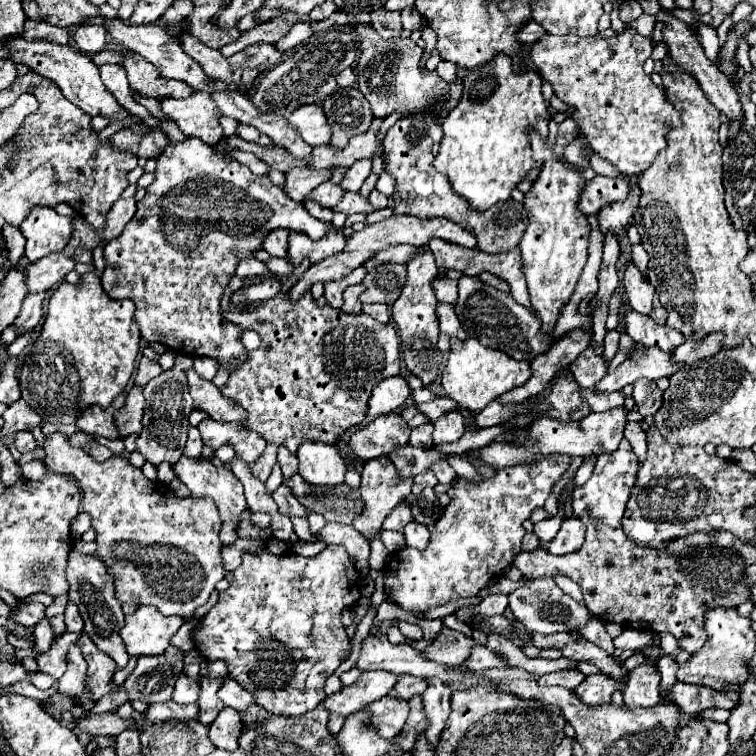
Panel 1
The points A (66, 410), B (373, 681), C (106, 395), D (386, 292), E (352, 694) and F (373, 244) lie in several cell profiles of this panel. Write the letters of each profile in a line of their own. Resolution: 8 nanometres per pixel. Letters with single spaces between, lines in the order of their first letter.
A C
B E
D
F

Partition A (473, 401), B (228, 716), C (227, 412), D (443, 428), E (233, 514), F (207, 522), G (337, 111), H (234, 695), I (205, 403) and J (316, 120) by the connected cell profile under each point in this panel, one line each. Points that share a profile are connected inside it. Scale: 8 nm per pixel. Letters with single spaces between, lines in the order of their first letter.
A
B
C I
D
E
F
G
H
J

